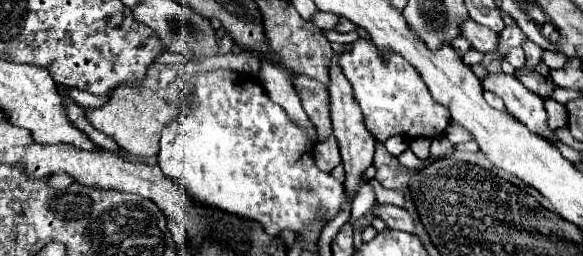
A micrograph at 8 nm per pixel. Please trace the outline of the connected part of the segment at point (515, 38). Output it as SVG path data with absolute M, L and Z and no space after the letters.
M513 24L513 26L505 26L505 30L501 32L501 42L499 42L497 52L493 52L493 54L485 54L483 64L495 62L495 60L503 60L505 54L507 54L507 50L511 50L511 48L515 48L515 46L521 46L521 44L527 42L527 40L529 40L529 38L521 32L521 28L519 28L517 24Z

